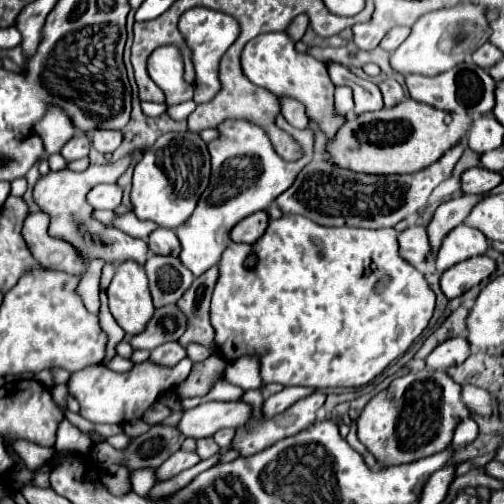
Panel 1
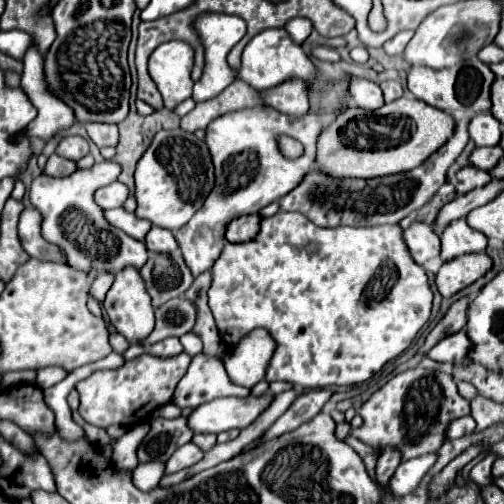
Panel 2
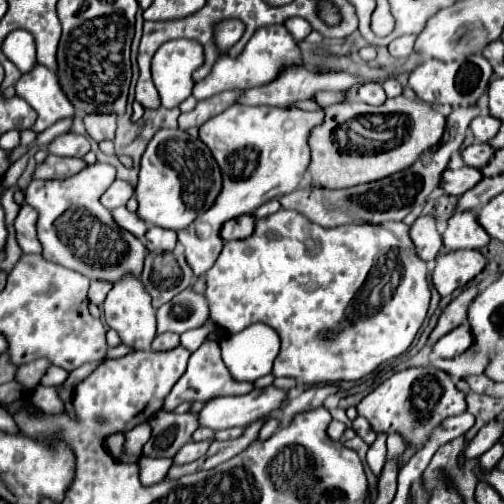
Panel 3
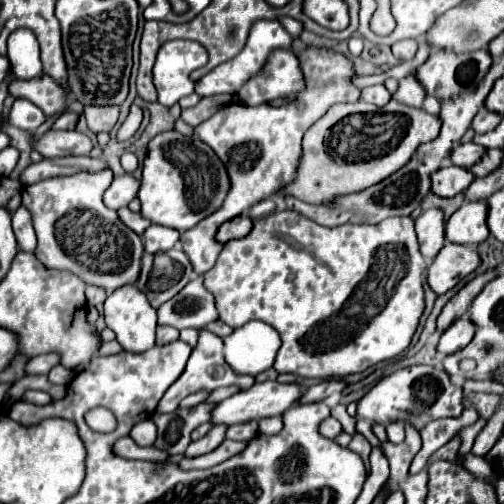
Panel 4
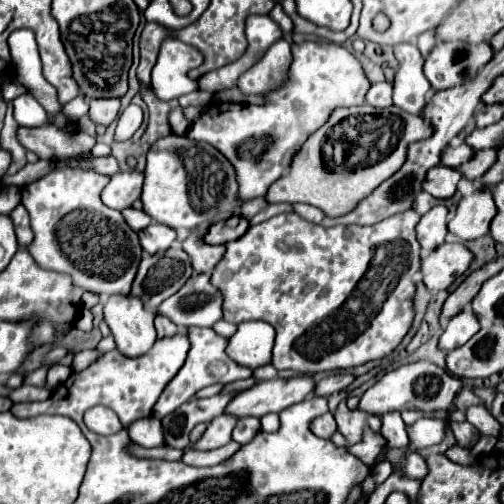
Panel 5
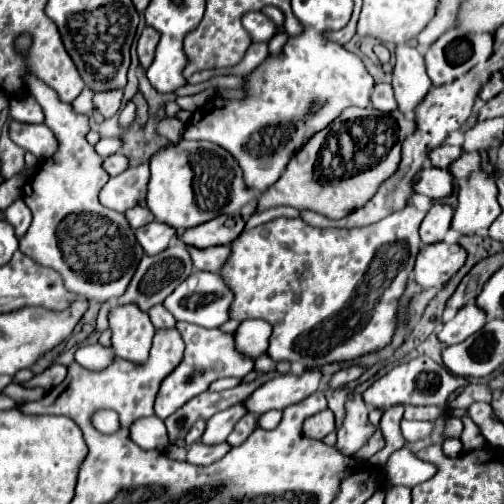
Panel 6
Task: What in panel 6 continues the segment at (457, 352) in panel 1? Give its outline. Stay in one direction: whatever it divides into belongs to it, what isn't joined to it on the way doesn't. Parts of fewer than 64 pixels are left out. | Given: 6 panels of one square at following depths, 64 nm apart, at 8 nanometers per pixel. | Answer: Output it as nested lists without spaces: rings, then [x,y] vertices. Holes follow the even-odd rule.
[[[466,304],[464,308],[458,310],[458,314],[450,322],[444,324],[438,338],[442,346],[460,344],[460,340],[476,334],[484,326],[484,320],[486,320],[486,314],[476,304]]]

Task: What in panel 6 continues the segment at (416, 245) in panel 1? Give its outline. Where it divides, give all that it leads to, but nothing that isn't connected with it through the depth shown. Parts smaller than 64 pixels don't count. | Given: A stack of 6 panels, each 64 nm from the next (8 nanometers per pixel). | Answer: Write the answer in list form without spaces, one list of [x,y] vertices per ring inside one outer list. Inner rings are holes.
[[[434,204],[426,218],[420,224],[420,238],[422,244],[436,244],[444,240],[444,234],[450,228],[450,220],[454,216],[454,210],[448,204]]]

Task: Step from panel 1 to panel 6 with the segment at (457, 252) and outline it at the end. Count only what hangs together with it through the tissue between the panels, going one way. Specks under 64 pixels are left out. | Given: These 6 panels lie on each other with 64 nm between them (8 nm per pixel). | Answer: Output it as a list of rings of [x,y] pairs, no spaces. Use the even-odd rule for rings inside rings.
[[[490,164],[468,178],[468,184],[458,190],[458,206],[454,210],[452,228],[462,236],[474,236],[480,230],[488,230],[500,214],[496,202],[496,178]]]

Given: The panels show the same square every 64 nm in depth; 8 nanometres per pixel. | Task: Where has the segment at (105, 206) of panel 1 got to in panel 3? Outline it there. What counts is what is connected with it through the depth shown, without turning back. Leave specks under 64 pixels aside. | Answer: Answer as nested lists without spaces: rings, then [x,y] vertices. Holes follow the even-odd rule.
[[[114,180],[112,186],[102,194],[100,202],[108,208],[108,210],[114,210],[118,206],[126,206],[126,202],[130,200],[130,196],[134,194],[134,188],[124,182],[124,180]]]

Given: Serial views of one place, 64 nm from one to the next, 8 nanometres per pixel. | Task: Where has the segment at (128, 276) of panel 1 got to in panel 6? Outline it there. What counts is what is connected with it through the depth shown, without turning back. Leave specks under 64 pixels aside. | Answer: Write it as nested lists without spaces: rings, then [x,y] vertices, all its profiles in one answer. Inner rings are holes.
[[[112,304],[108,322],[114,354],[136,364],[146,362],[154,336],[154,324],[150,322],[148,312],[140,312],[136,304]]]

